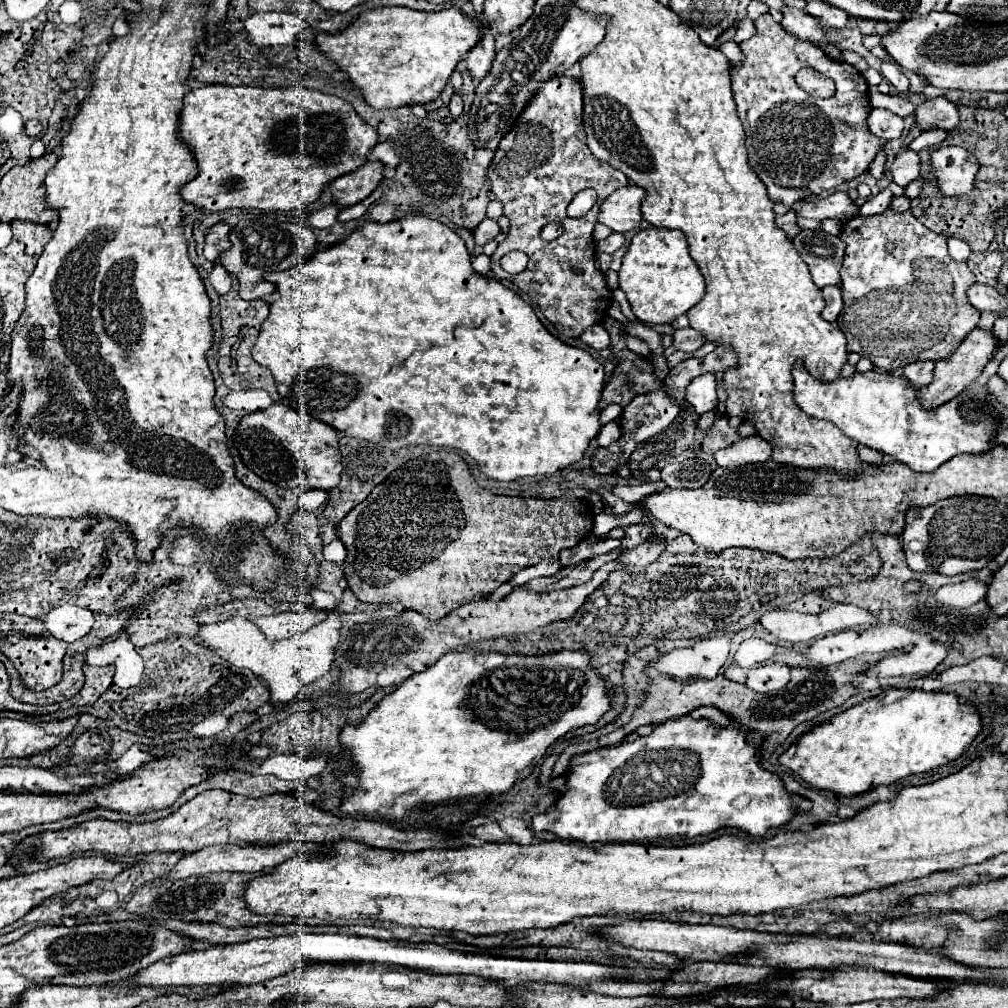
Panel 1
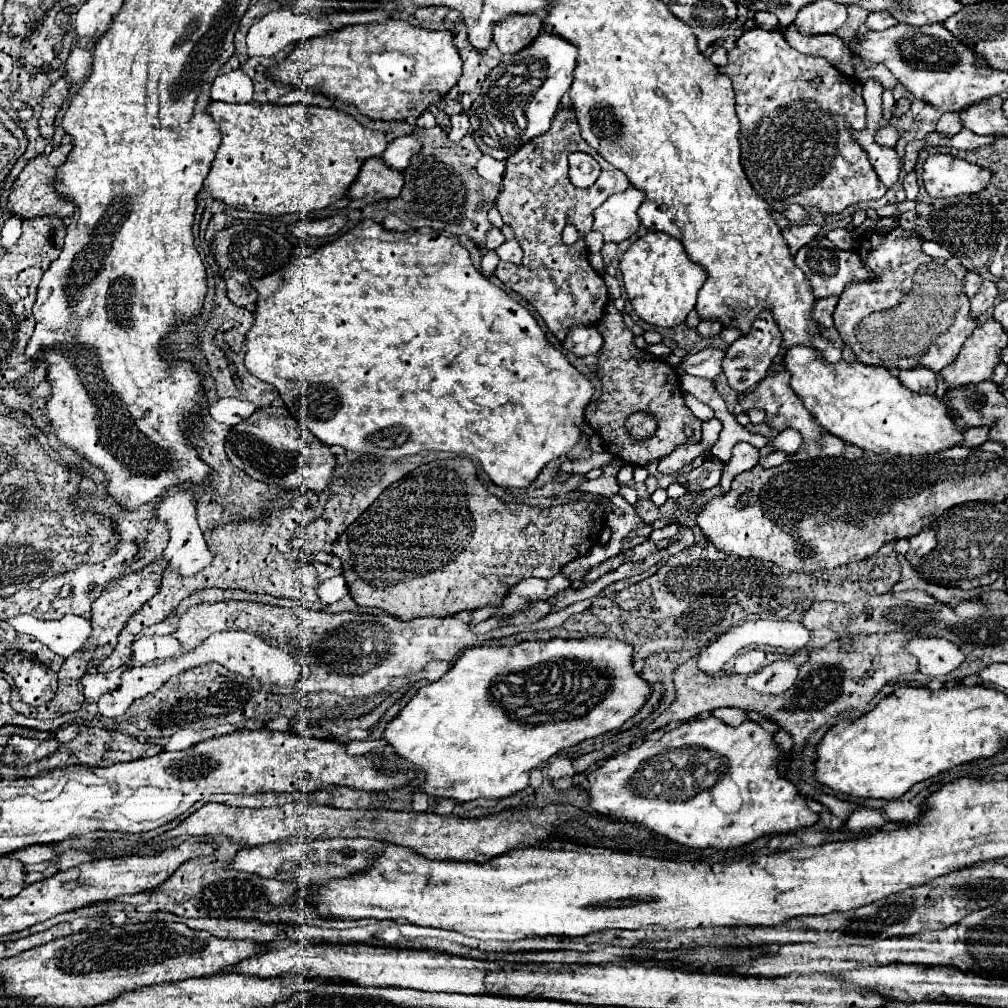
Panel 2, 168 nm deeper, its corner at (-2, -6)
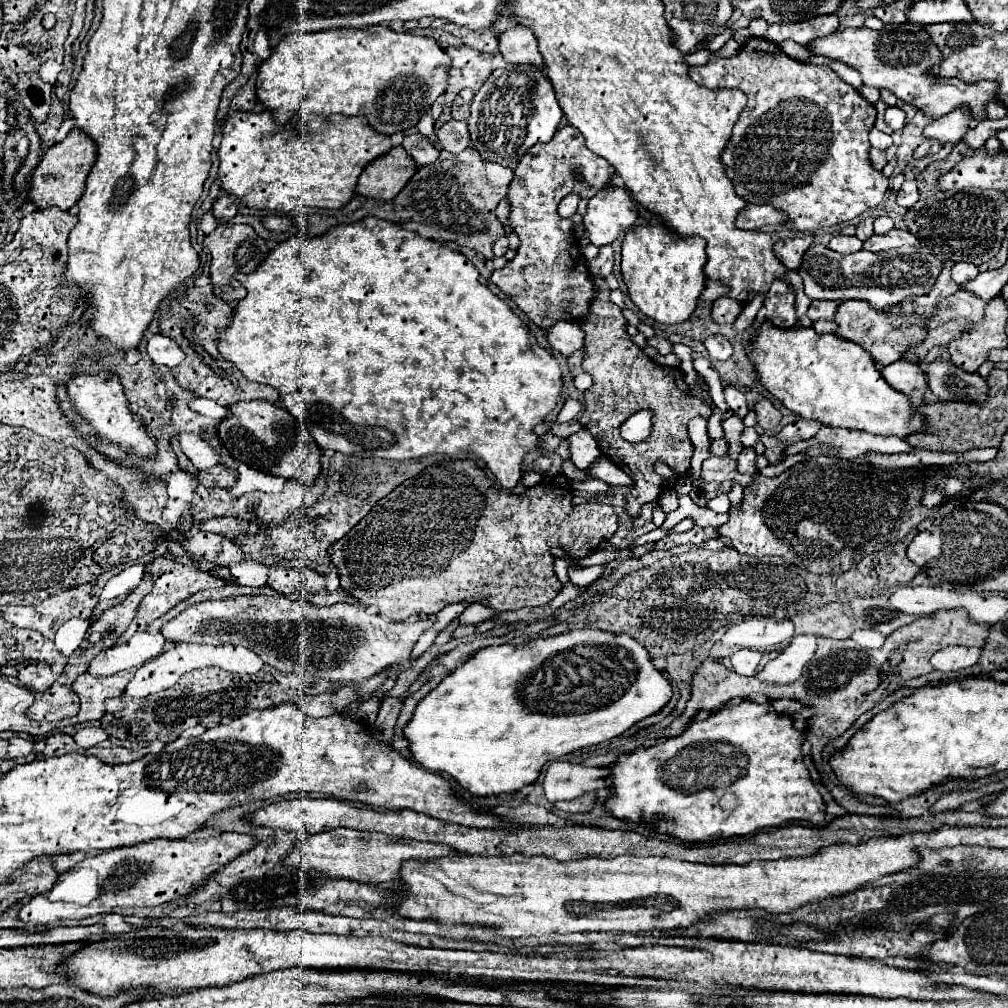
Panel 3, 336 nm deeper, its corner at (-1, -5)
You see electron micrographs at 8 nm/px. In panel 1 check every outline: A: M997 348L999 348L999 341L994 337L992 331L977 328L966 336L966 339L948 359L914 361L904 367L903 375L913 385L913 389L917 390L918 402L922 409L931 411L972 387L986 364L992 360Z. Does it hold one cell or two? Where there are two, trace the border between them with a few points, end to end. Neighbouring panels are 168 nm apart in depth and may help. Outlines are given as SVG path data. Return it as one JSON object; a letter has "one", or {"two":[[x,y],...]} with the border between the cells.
{"A":{"two":[[935,361],[932,379],[927,385],[917,390]]}}

